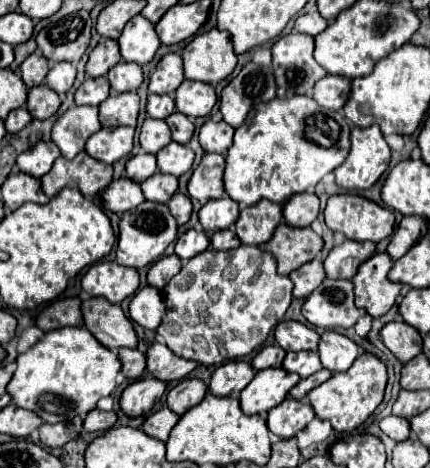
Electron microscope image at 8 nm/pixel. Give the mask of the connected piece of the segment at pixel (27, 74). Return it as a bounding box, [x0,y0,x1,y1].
[21,53,49,89]

